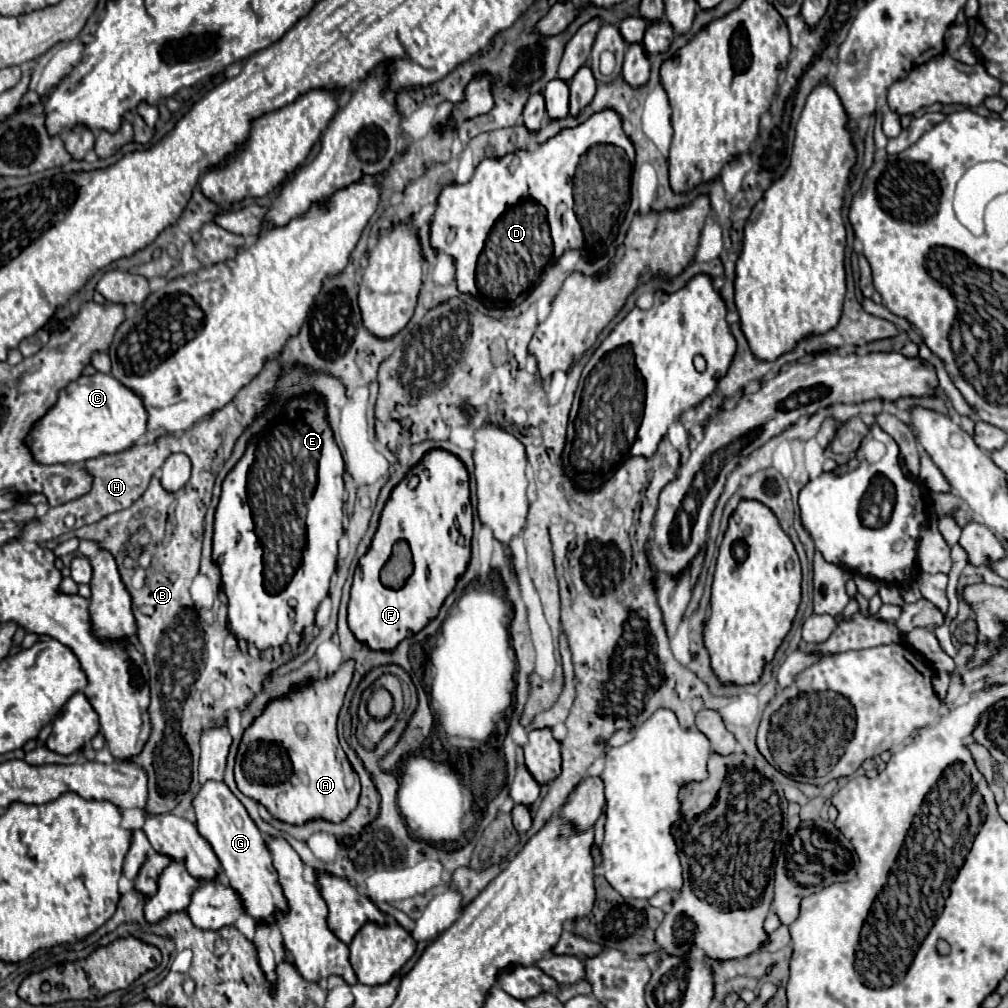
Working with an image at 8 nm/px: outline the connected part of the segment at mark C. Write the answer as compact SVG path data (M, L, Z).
M95 373L93 377L81 377L79 381L71 381L67 387L59 391L55 405L49 407L49 411L39 421L33 423L31 431L25 437L25 445L29 447L33 461L41 465L85 463L87 459L121 453L133 447L133 443L145 435L145 425L147 425L147 413L145 407L141 405L141 399L135 393L129 393L129 389L125 389L115 377Z

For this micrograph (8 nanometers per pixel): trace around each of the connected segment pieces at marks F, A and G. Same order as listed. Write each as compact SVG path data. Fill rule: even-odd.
M431 449L423 455L423 463L419 469L419 485L415 489L407 487L407 477L391 491L381 517L379 527L375 531L375 537L367 549L367 553L361 557L353 587L351 587L351 601L348 603L348 625L353 635L359 641L365 641L371 649L395 649L405 637L411 637L413 633L421 631L443 605L445 597L453 591L457 579L465 573L469 555L471 555L471 533L473 533L473 517L471 517L471 501L469 501L469 475L459 457L455 457L449 451L443 449ZM405 539L411 545L413 553L413 573L399 589L389 589L381 585L379 571L385 565L385 561L391 555L391 549L395 541Z
M347 659L333 675L313 679L303 689L291 689L287 695L271 699L263 713L245 729L235 757L235 783L241 793L265 805L273 817L293 825L303 825L317 817L339 823L357 807L357 797L361 793L359 777L337 739L337 715L353 679L353 667L353 659Z
M207 781L195 795L193 807L199 833L213 847L221 871L241 895L245 911L255 921L273 923L273 913L277 909L285 909L285 897L281 897L281 889L277 889L277 871L273 869L271 857L269 853L265 853L265 845L261 845L263 835L241 805L241 801L229 791L223 781Z

